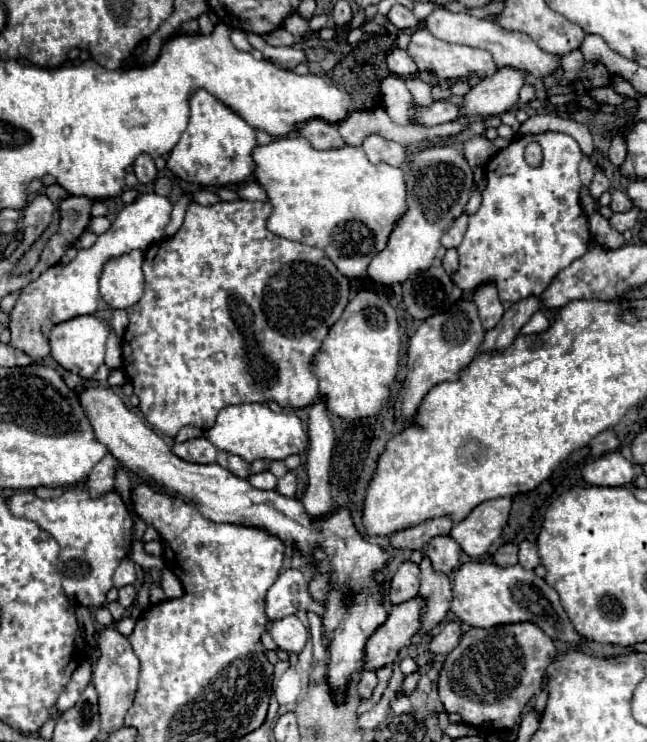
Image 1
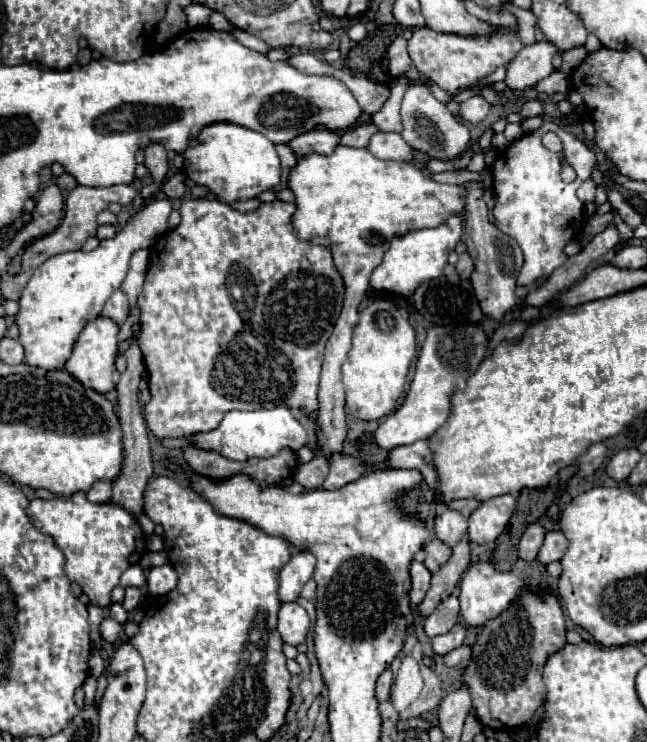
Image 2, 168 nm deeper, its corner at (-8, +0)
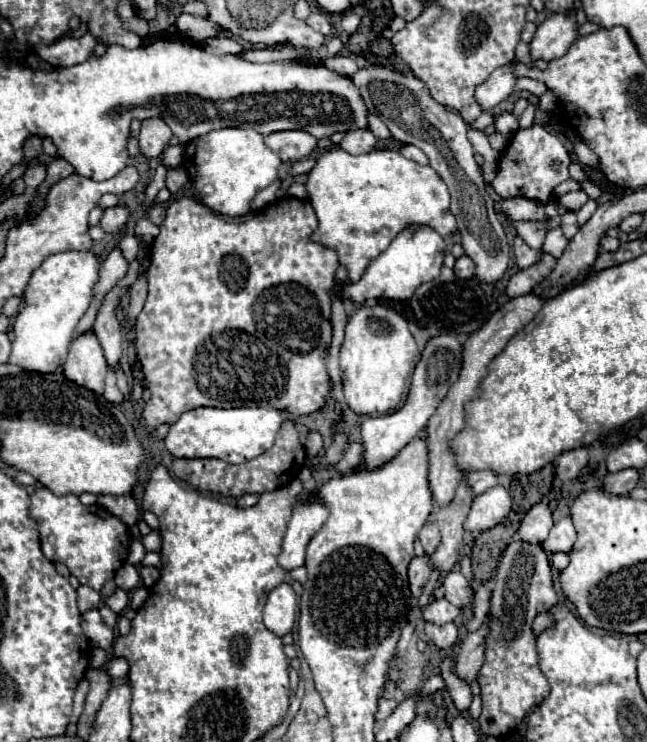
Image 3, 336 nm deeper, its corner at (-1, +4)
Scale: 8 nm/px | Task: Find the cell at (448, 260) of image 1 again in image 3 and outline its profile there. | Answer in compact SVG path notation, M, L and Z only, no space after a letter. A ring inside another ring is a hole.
M465 255L465 257L459 257L453 271L457 273L457 277L461 279L471 279L475 275L475 263Z

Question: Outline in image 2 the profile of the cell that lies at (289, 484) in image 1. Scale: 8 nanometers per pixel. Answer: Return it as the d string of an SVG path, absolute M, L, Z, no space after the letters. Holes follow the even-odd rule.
M316 455L310 463L304 463L294 471L292 481L302 485L304 489L316 489L324 483L328 475L328 467L330 467L328 461L322 455Z

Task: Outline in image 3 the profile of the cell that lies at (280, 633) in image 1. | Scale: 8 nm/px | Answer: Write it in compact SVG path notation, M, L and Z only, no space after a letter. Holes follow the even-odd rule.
M281 583L267 595L263 607L265 627L275 635L283 637L293 629L295 617L297 617L297 595L289 583Z

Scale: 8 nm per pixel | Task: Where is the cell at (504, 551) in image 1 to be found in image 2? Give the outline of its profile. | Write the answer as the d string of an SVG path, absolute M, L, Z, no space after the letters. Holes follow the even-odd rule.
M534 523L530 525L524 535L520 537L520 543L518 543L518 555L524 559L524 561L534 561L536 555L538 555L538 549L544 541L544 527L540 523Z

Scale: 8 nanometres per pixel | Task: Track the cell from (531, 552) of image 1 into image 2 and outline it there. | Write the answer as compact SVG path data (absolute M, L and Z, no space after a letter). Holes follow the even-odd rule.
M560 531L546 533L544 543L540 547L540 553L538 553L540 565L548 565L552 561L560 561L564 551L566 551L566 547L568 547L568 541L564 539L564 535Z

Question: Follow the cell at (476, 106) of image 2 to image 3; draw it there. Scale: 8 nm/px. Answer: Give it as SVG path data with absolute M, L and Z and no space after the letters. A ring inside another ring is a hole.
M513 59L511 63L503 65L503 67L497 67L491 77L477 87L475 91L475 97L479 101L479 105L483 109L491 109L495 107L497 103L505 101L511 93L513 93L513 85L517 81L517 75L515 75L515 63L517 59Z

